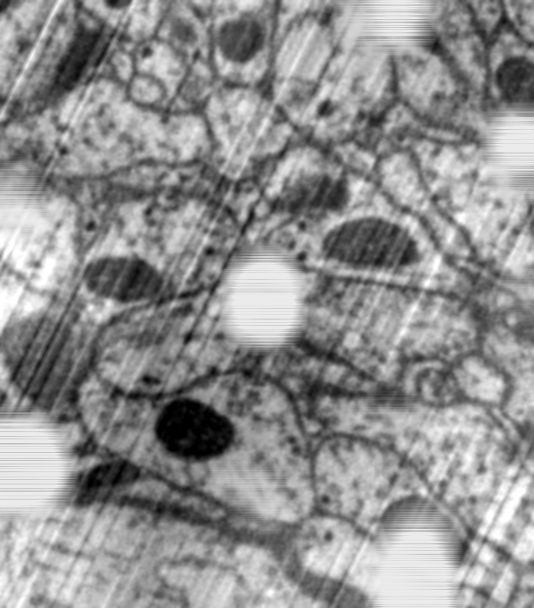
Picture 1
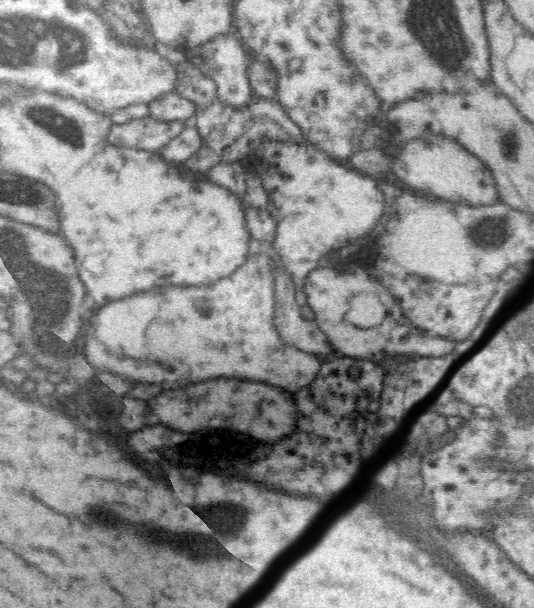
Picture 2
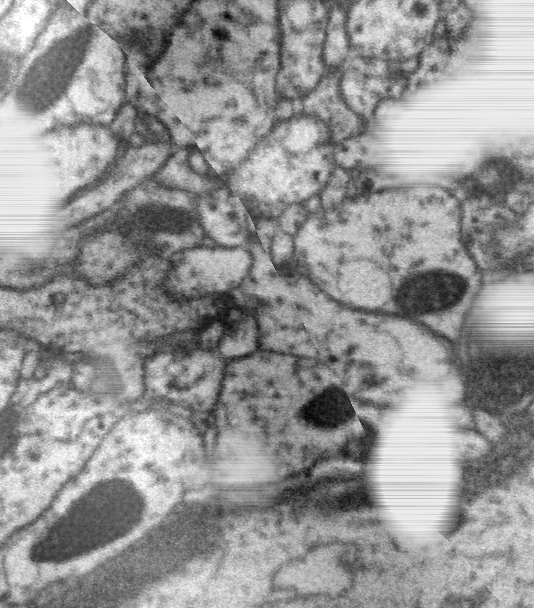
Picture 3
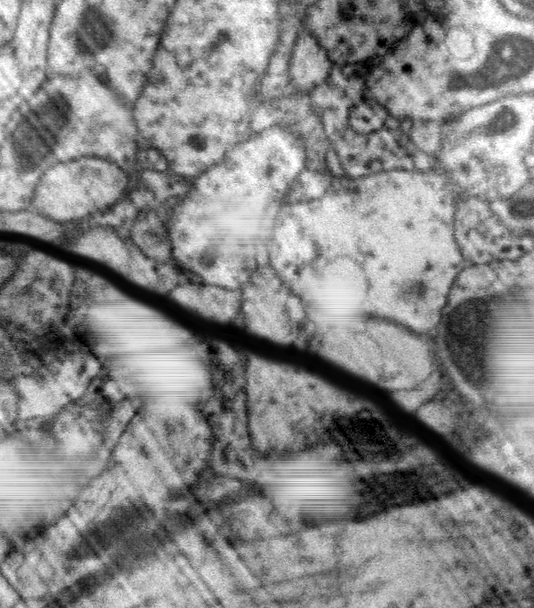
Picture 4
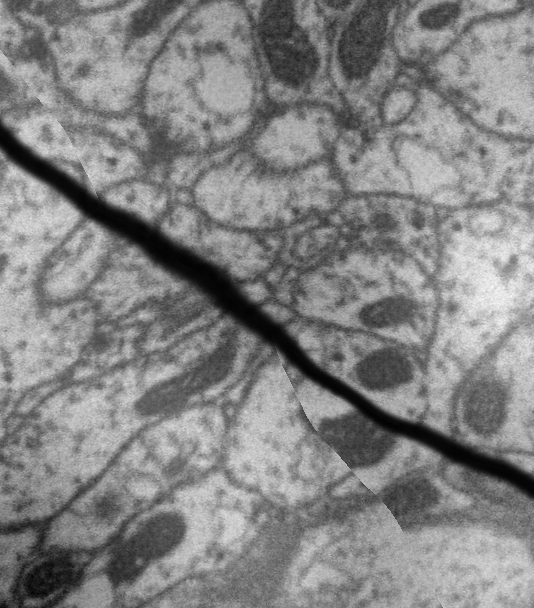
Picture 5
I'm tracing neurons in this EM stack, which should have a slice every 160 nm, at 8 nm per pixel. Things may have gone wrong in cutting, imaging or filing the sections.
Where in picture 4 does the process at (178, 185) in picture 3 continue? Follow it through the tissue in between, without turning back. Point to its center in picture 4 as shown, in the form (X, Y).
(149, 234)

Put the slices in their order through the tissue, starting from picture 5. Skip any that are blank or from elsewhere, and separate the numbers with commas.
5, 1, 3, 4, 2

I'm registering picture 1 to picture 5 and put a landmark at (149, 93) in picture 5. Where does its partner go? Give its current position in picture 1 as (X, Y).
(383, 63)

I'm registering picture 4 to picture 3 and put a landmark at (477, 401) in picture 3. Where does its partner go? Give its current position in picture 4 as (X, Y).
(454, 405)

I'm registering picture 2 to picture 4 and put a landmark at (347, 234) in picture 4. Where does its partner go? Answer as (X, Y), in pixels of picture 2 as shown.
(177, 216)

